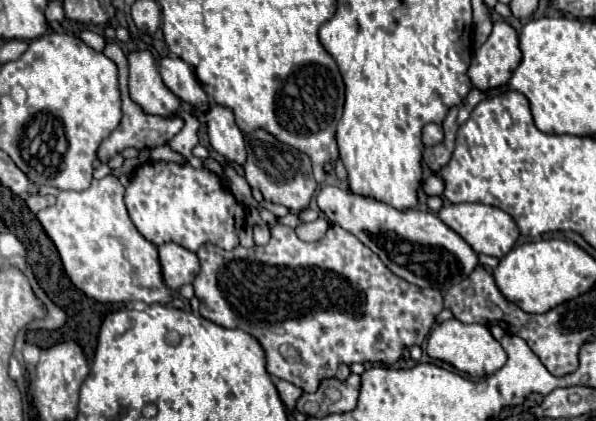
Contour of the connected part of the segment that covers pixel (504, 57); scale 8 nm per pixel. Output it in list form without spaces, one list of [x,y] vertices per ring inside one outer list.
[[[497,20],[487,42],[475,52],[467,76],[477,90],[497,88],[509,82],[519,62],[521,50],[517,32],[505,20]]]

